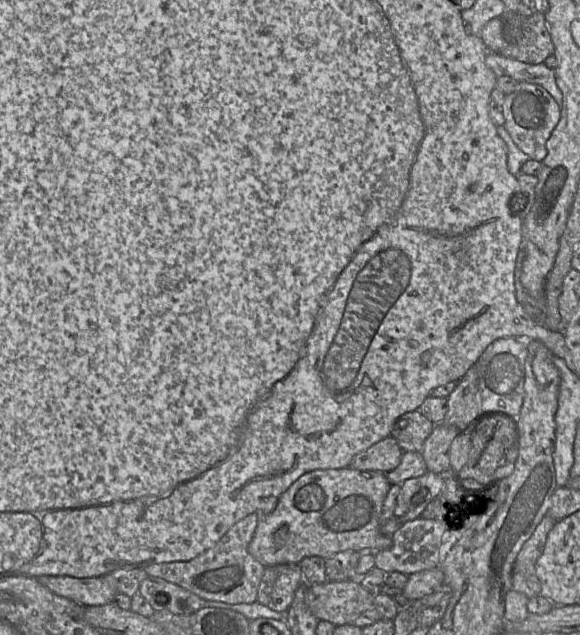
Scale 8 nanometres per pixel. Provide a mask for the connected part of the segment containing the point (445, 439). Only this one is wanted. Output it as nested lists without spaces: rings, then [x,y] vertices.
[[[444,423],[435,425],[421,451],[428,471],[442,475],[450,470],[449,449],[459,433],[456,427]]]

